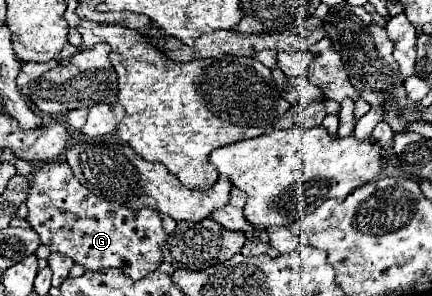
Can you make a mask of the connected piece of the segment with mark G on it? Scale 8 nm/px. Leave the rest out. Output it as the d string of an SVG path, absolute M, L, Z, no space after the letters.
M42 164L42 168L30 180L30 194L26 204L28 204L26 220L38 232L42 244L46 244L50 252L60 252L70 256L86 272L102 272L106 268L118 268L136 280L154 272L162 262L162 246L168 234L162 228L160 214L154 212L152 208L142 208L140 212L126 210L120 204L94 196L74 178L68 164Z

